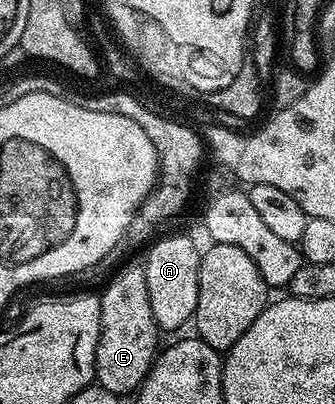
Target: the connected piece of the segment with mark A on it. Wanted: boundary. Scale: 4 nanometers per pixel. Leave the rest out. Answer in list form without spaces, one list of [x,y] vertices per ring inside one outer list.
[[[165,237],[157,241],[143,258],[147,275],[147,295],[151,295],[151,311],[162,330],[187,326],[194,320],[199,299],[199,269],[201,253],[189,237]]]

